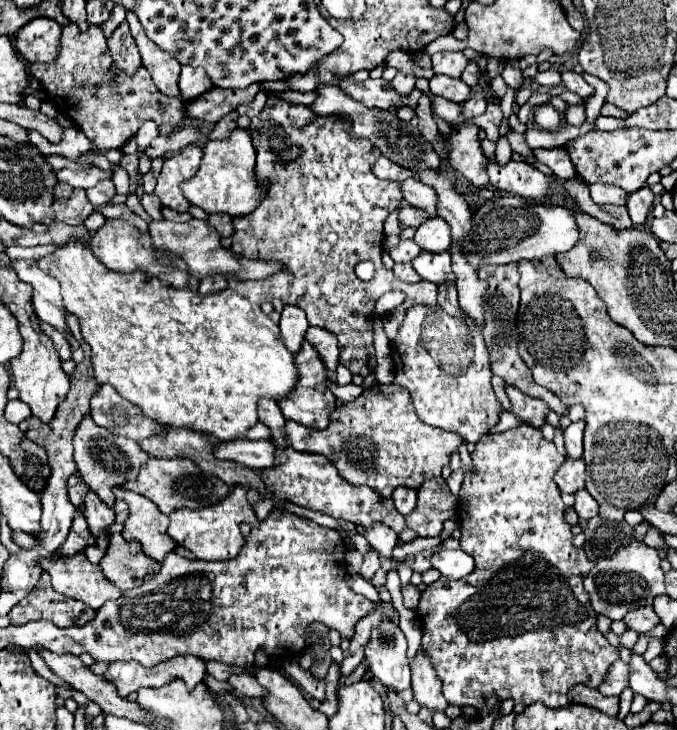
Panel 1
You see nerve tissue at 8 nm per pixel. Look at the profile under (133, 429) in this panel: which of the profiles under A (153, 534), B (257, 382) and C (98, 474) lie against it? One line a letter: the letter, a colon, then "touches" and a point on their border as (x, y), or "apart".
A: apart
B: touches (131, 402)
C: touches (111, 431)

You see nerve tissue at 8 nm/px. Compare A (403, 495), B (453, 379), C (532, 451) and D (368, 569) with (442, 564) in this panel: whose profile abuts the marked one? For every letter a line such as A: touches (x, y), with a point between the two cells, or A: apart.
A: apart
B: apart
C: touches (468, 573)
D: apart

